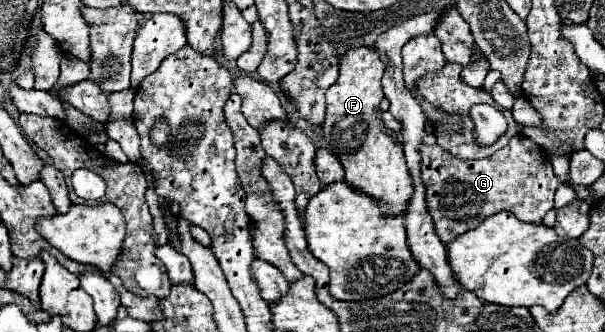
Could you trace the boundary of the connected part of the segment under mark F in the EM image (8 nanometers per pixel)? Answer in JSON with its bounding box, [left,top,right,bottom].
[323,47,413,217]

